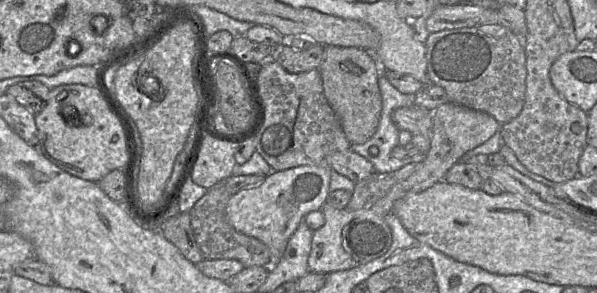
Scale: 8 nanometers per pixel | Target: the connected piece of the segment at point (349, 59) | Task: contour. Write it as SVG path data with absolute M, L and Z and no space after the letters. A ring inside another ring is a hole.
M325 46L323 61L319 66L324 95L337 116L350 144L363 144L377 131L382 97L378 78L382 68L373 53L357 47Z

